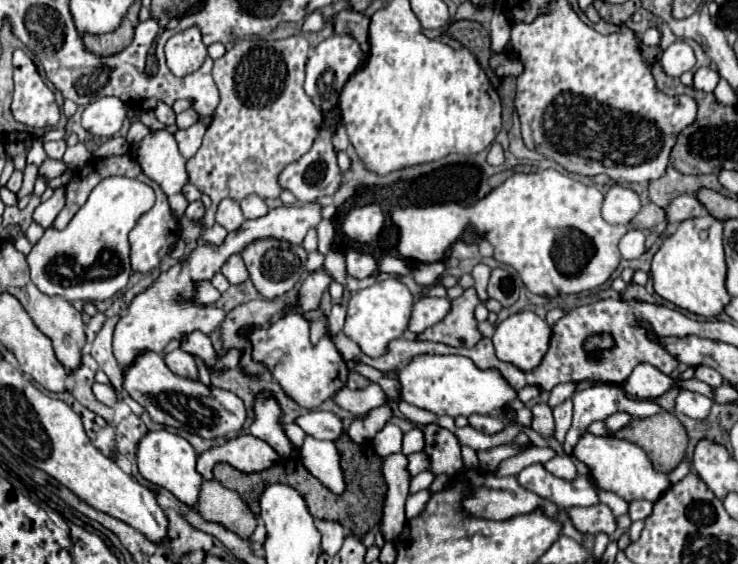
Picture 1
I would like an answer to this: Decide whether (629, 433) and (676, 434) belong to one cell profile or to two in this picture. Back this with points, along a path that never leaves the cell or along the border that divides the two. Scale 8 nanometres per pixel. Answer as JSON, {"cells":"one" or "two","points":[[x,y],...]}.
{"cells":"one","points":[[652,433]]}

